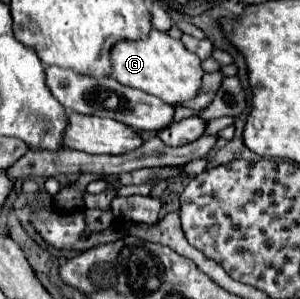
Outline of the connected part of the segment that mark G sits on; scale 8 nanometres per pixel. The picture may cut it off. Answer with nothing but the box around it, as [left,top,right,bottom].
[109,29,203,105]

